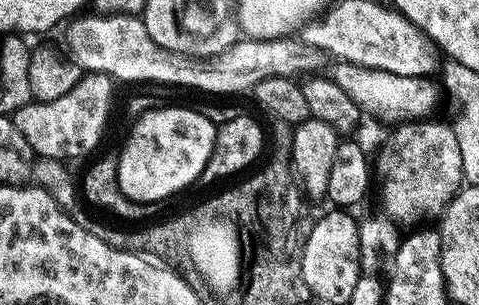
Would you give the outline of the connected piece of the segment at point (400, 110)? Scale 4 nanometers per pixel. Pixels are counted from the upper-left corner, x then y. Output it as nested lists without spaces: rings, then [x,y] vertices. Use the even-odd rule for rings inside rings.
[[[343,62],[333,63],[330,79],[338,82],[350,98],[362,109],[366,109],[372,116],[385,120],[391,126],[399,126],[409,122],[420,122],[436,108],[440,100],[441,89],[431,83],[431,79],[423,76],[399,76],[393,72],[378,72],[375,68],[363,68],[357,64],[346,64]],[[368,104],[368,108],[367,108]]]

